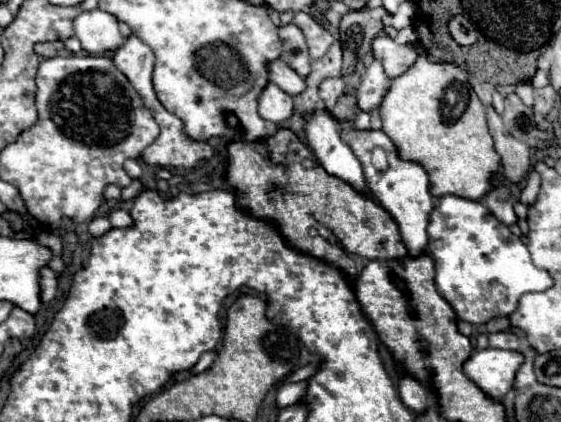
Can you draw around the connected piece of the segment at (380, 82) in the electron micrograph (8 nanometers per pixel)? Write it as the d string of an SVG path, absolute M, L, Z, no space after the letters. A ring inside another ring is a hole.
M374 59L368 67L366 73L362 75L358 87L356 87L356 107L358 111L374 111L380 109L380 103L384 95L390 89L390 77L386 75L382 61Z

